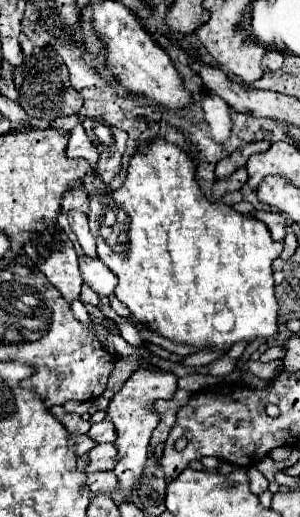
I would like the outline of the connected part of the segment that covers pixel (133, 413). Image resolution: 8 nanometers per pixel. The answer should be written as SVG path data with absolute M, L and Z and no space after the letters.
M140 367L124 383L122 391L114 395L114 399L112 399L110 407L108 407L110 421L114 421L116 431L118 431L118 439L114 443L118 447L120 461L118 461L116 469L114 469L114 473L118 477L118 483L122 487L124 495L130 495L134 491L134 485L140 481L140 475L142 475L142 469L144 469L144 463L146 463L148 441L150 441L150 435L156 429L158 421L160 421L160 417L152 409L154 401L158 401L158 399L172 399L174 391L176 391L176 381L178 381L178 377L172 375L172 373L166 373L164 369L150 371L150 369Z

